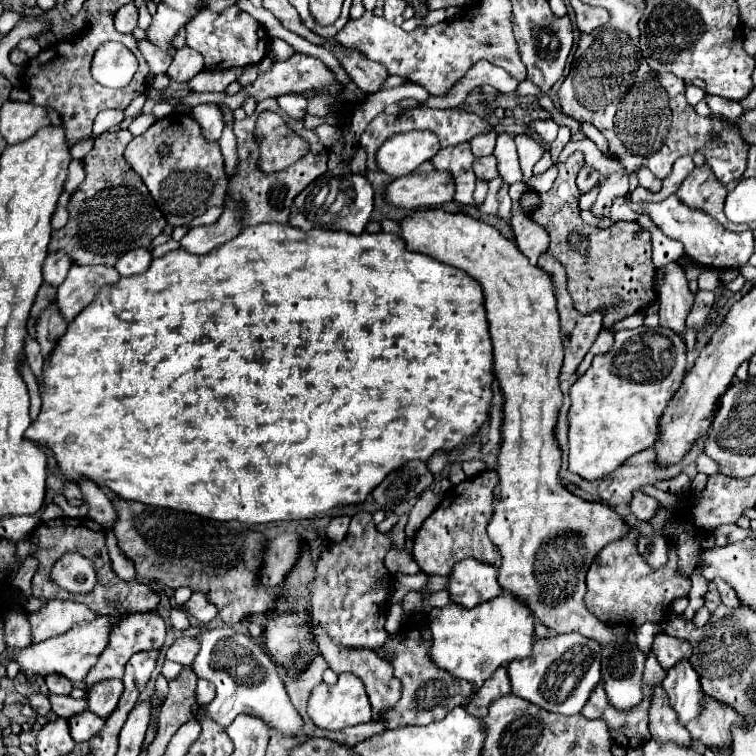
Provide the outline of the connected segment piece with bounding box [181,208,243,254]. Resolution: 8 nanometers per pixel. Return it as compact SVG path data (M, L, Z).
M223 208L221 218L209 226L195 226L181 238L181 246L191 254L211 252L215 246L225 244L241 232L243 208Z

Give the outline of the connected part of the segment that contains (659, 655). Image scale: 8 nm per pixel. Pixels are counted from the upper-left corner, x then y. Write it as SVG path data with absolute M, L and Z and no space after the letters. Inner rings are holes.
M665 632L657 634L651 646L651 654L655 654L655 658L659 660L659 664L669 670L671 666L675 666L679 660L689 658L691 654L691 644L685 640L677 640L673 636L667 636Z

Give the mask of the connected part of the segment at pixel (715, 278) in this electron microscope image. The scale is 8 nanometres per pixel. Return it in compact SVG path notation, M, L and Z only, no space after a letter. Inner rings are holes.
M705 268L705 270L699 274L697 282L699 282L699 290L715 290L715 288L721 284L719 272L713 270L713 268Z

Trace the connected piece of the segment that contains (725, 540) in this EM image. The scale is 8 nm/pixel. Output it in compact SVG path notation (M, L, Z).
M729 524L729 526L719 526L713 534L715 534L717 546L725 546L725 544L733 544L733 542L749 538L751 536L751 528L743 530L739 526L735 526L735 524Z

